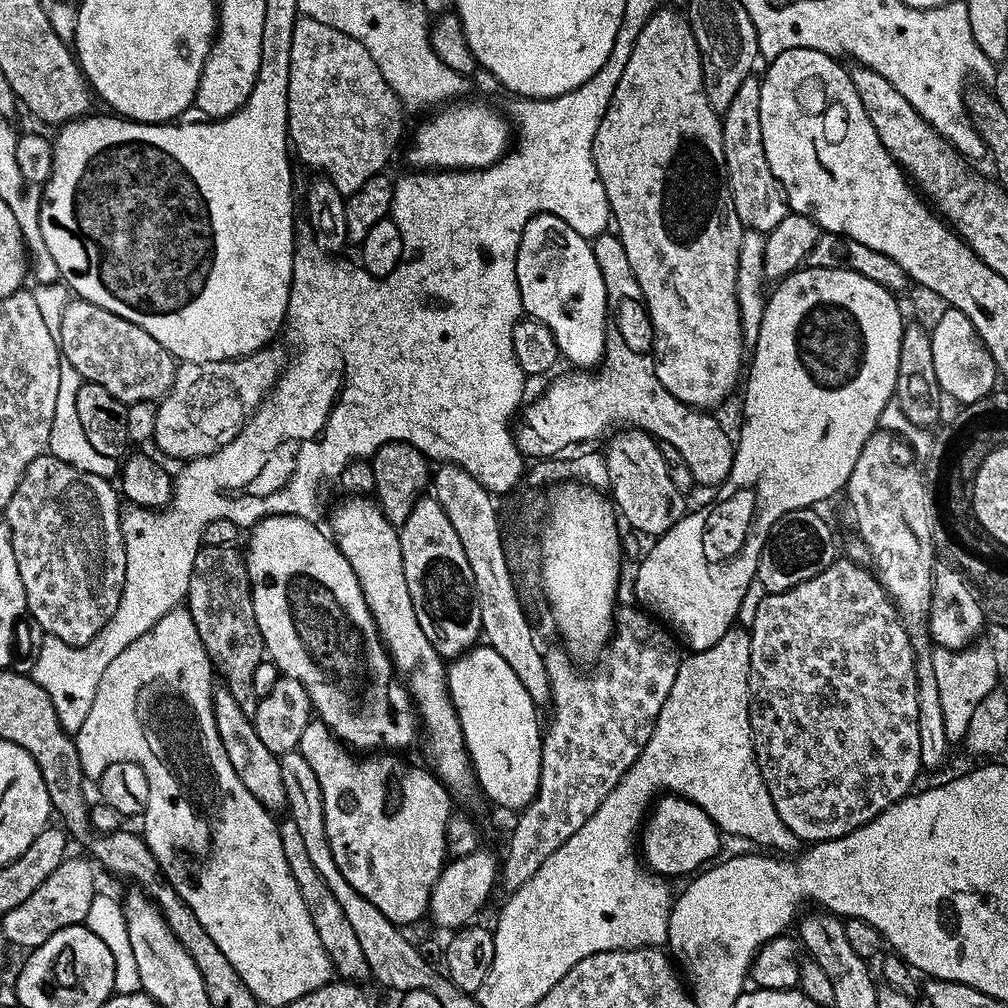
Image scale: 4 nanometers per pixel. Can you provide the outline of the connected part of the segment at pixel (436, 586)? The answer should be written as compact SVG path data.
M435 498L417 500L410 510L410 518L399 525L398 531L402 546L402 570L406 570L406 586L410 586L418 626L422 626L426 638L430 638L440 656L463 656L481 639L482 631L470 563L466 560L458 534Z

